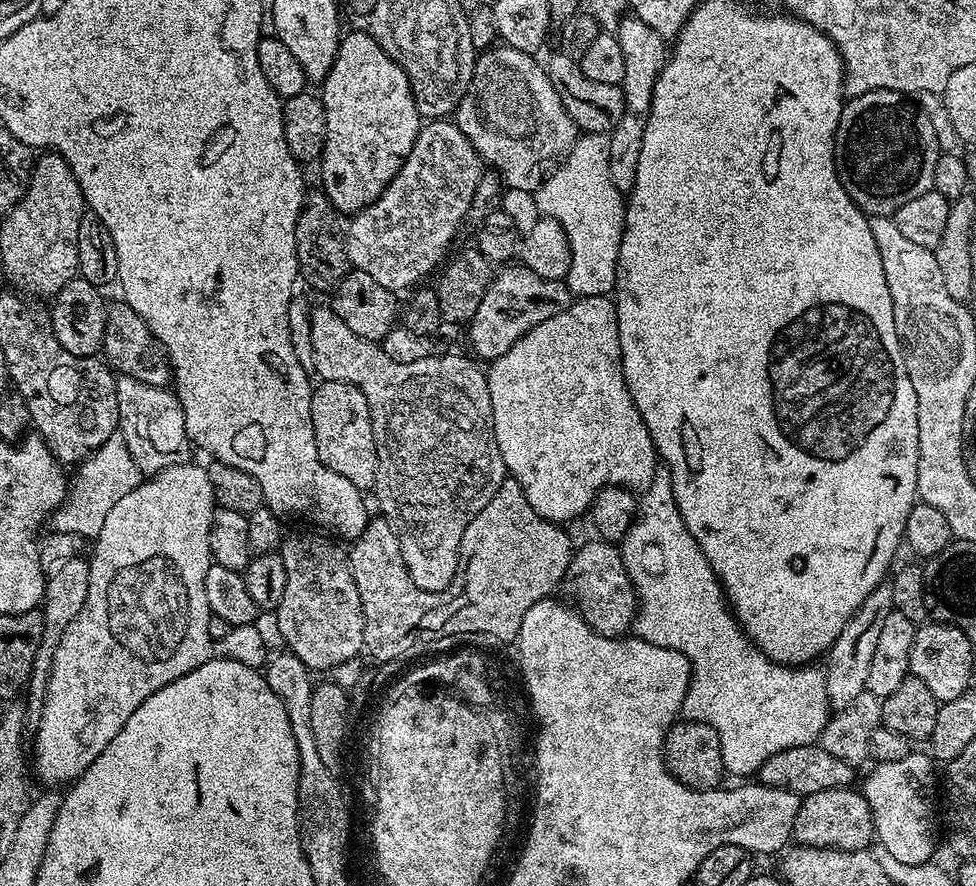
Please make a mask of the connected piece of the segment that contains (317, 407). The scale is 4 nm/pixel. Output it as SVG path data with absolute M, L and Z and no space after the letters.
M325 380L312 394L312 421L314 438L318 446L318 458L334 474L342 474L361 490L376 487L376 439L372 419L362 390L341 380Z

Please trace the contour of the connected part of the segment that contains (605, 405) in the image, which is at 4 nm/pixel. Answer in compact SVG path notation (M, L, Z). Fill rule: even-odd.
M581 296L573 299L569 308L562 310L562 314L554 314L554 318L546 318L534 330L530 330L506 354L497 360L491 361L487 369L488 389L490 390L490 406L494 414L494 438L498 438L498 450L502 450L504 471L511 479L522 486L526 494L526 502L534 506L534 510L542 518L552 524L567 525L567 520L576 520L580 515L587 513L592 507L594 498L604 488L619 486L629 490L643 490L650 486L656 477L658 457L656 447L650 438L650 430L646 430L646 422L642 422L642 414L638 414L638 406L634 406L634 398L630 398L630 390L626 386L626 378L622 370L622 350L618 342L618 314L616 301L608 296Z

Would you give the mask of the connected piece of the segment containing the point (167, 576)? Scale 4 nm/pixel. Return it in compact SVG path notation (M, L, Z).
M189 462L170 466L157 476L145 479L137 488L130 490L130 494L126 494L126 498L122 498L122 502L117 502L114 510L110 510L106 523L102 525L102 530L94 538L93 544L96 545L93 546L92 556L90 555L88 560L90 590L86 594L86 606L82 606L82 614L78 614L78 618L74 618L74 622L70 622L70 626L62 634L62 638L54 650L54 662L46 686L44 705L40 711L39 720L34 724L34 728L36 728L36 772L40 775L44 786L60 786L56 784L64 783L67 785L79 778L90 766L90 762L94 762L94 758L98 758L98 754L102 754L102 750L106 750L106 746L110 746L110 738L114 738L114 734L118 734L118 730L122 730L122 726L126 726L126 718L130 718L130 714L134 714L134 710L138 710L138 706L142 706L142 702L146 702L146 698L150 698L150 694L162 690L162 686L190 674L190 670L212 660L236 661L254 669L259 669L267 663L266 642L255 623L233 625L226 637L216 640L212 639L210 634L210 618L213 615L206 602L204 587L206 586L206 570L213 564L208 539L210 538L212 514L217 507L207 467L199 468L196 462Z

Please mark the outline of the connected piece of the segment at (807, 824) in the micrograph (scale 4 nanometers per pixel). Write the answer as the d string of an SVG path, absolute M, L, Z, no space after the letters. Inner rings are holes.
M849 786L847 788L831 788L818 790L818 794L810 794L800 800L798 818L794 818L792 840L797 845L806 848L841 848L844 852L863 852L871 849L874 844L875 824L871 816L870 806L860 790Z

